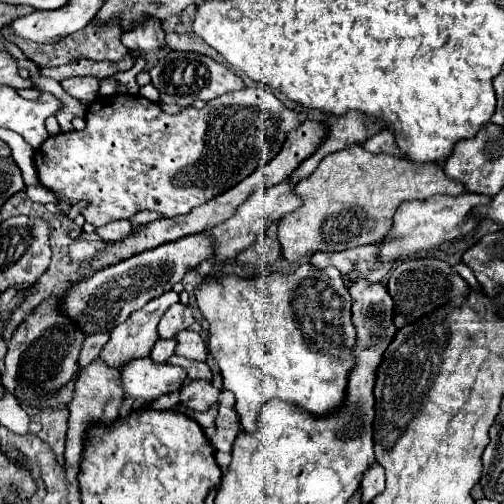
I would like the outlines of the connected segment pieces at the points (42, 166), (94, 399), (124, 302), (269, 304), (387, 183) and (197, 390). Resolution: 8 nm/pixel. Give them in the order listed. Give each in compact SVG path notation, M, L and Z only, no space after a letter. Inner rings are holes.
M244 87L228 95L206 101L202 109L186 107L178 115L168 115L158 103L140 95L100 95L86 111L86 129L58 133L48 137L34 153L34 165L40 183L52 191L62 191L70 203L88 201L82 215L88 223L100 227L110 221L130 219L142 209L158 211L164 217L186 215L194 207L232 189L264 163L274 159L288 133L306 121L306 113L288 109L274 93L264 87Z
M96 359L88 367L80 369L80 375L76 379L74 399L68 405L68 409L70 409L70 421L68 421L68 425L70 427L68 427L66 453L64 453L64 459L74 469L80 467L80 457L82 457L82 449L84 449L84 433L90 427L90 423L96 423L102 417L101 423L104 425L112 424L119 417L122 401L124 401L124 389L122 389L122 379L120 379L120 367L110 367L104 361Z
M208 231L200 235L186 235L172 243L164 243L156 249L138 253L126 261L120 261L108 269L96 271L94 275L80 279L66 291L62 311L68 317L72 317L86 335L112 331L116 325L124 323L134 311L142 309L148 301L170 291L176 283L182 281L186 271L210 259L212 255L214 247L212 241L208 239Z
M304 263L304 265L298 265L290 273L272 271L272 273L258 275L254 279L242 279L238 275L224 275L220 279L206 279L206 281L202 281L194 289L194 297L196 297L198 309L202 311L204 319L210 323L210 329L208 329L208 337L210 337L208 349L214 355L214 361L216 361L220 373L222 373L224 387L228 391L232 391L234 397L236 397L236 413L240 415L240 425L244 427L244 431L254 431L256 429L256 419L258 419L258 411L260 411L262 403L268 401L268 399L274 399L274 397L280 397L280 399L284 399L288 403L294 403L294 405L300 405L306 411L310 411L312 415L326 415L326 413L338 409L344 403L344 389L346 389L346 383L348 383L348 369L352 369L352 363L354 363L354 357L350 355L350 351L352 351L354 341L356 341L356 329L352 325L352 319L350 319L352 299L350 299L348 289L344 287L344 279L342 279L342 275L340 275L340 271L336 267L318 269L312 263Z
M350 145L326 155L316 171L296 185L296 193L302 197L302 205L278 223L278 239L288 261L298 261L312 251L344 251L378 243L392 229L394 213L402 201L426 199L436 193L460 195L464 185L448 179L438 163L416 165L408 159L374 155L360 145Z
M192 381L192 387L184 385L182 387L182 403L186 403L189 409L196 411L206 411L210 405L214 405L218 401L220 391L216 387L212 387L210 381ZM190 397L194 397L190 399ZM188 399L190 399L188 401Z

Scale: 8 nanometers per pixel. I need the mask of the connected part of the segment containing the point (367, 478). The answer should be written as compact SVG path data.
M374 463L366 473L364 473L364 479L362 479L362 501L364 503L370 503L376 495L380 495L384 491L384 469Z

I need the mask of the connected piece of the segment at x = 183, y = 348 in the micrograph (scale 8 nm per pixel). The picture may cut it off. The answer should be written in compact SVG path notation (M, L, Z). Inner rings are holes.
M186 329L186 331L180 331L176 333L176 355L182 355L182 357L188 357L188 359L194 359L194 361L206 361L206 343L202 341L202 337L192 331L192 329Z

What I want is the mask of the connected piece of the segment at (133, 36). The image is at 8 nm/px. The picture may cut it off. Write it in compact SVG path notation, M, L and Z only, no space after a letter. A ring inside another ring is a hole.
M148 17L144 25L134 27L120 39L130 51L158 51L164 47L164 31L160 27L160 21L154 17Z

